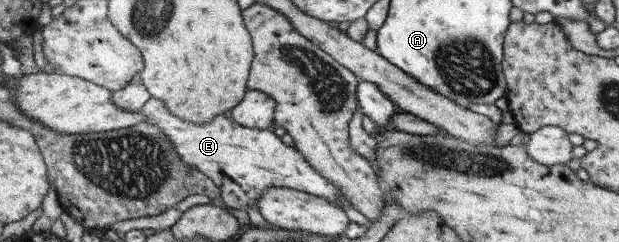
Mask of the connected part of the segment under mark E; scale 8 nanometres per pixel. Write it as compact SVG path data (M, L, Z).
M152 97L146 104L140 112L170 137L185 164L203 172L219 186L221 202L229 208L259 210L260 198L272 186L305 191L337 203L340 207L343 206L343 199L348 200L334 182L327 180L307 162L302 151L295 145L291 147L284 144L272 128L246 127L235 122L229 114L220 114L209 124L195 124L171 114L166 103L158 98Z

